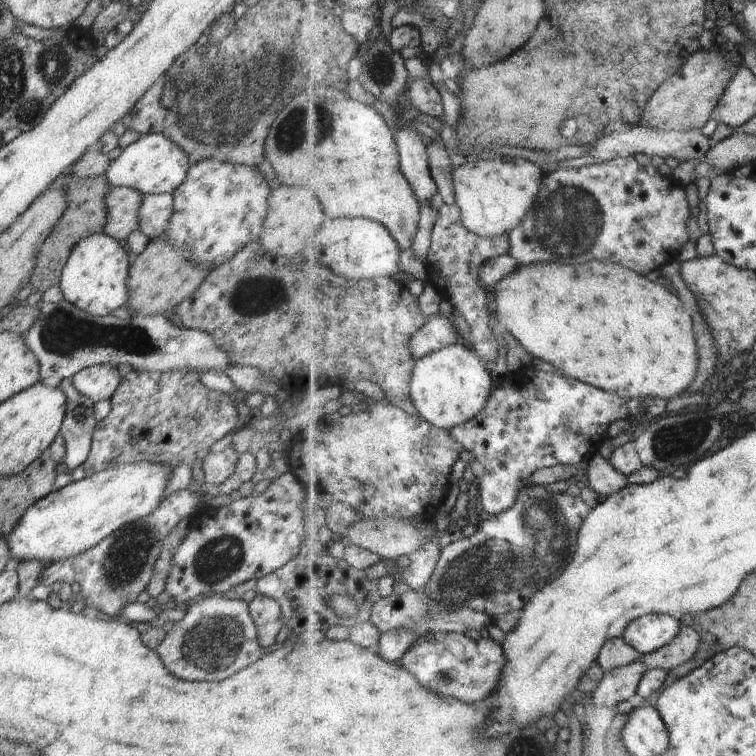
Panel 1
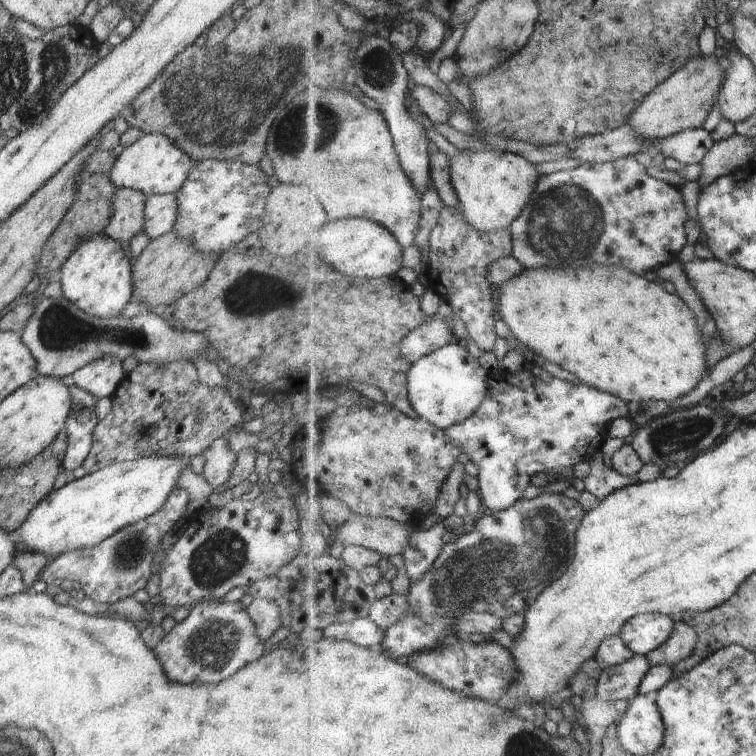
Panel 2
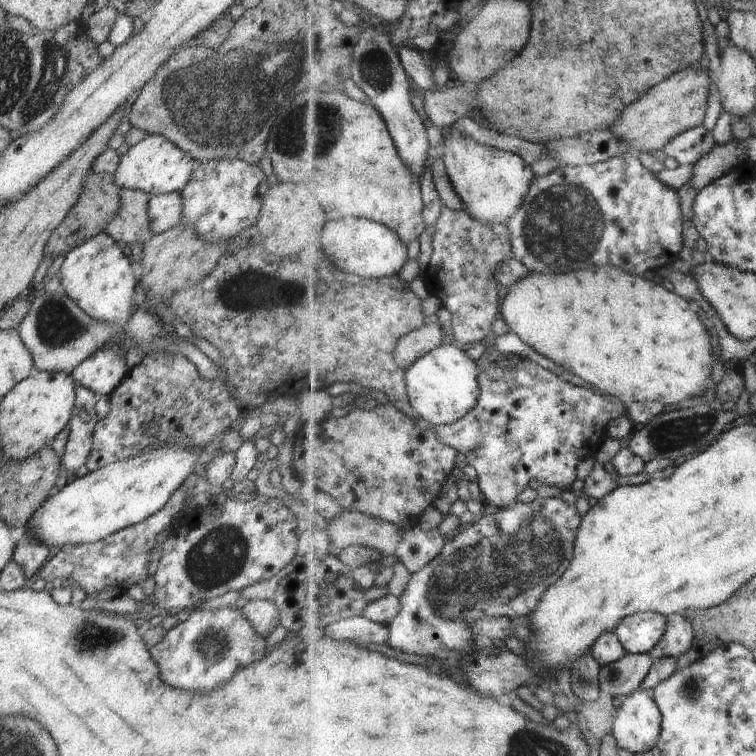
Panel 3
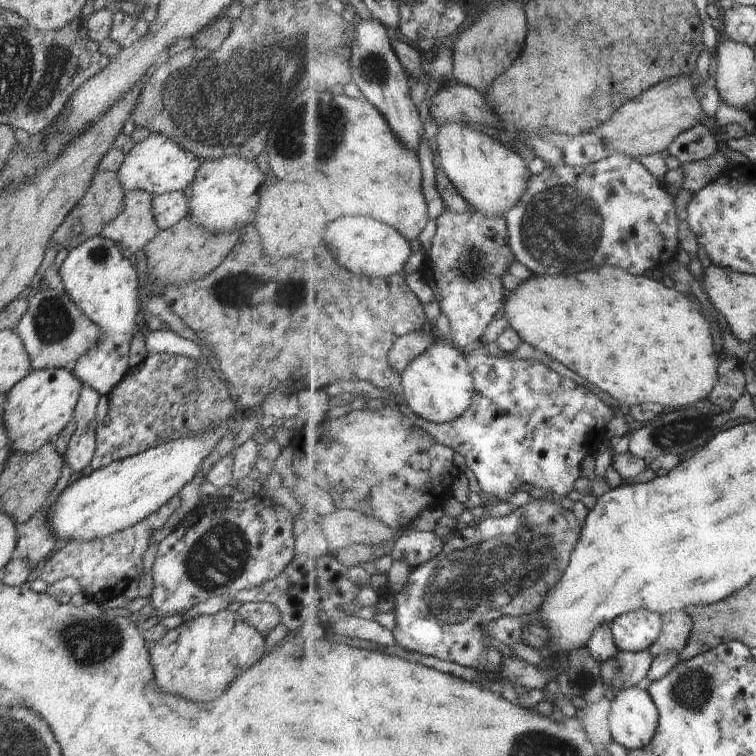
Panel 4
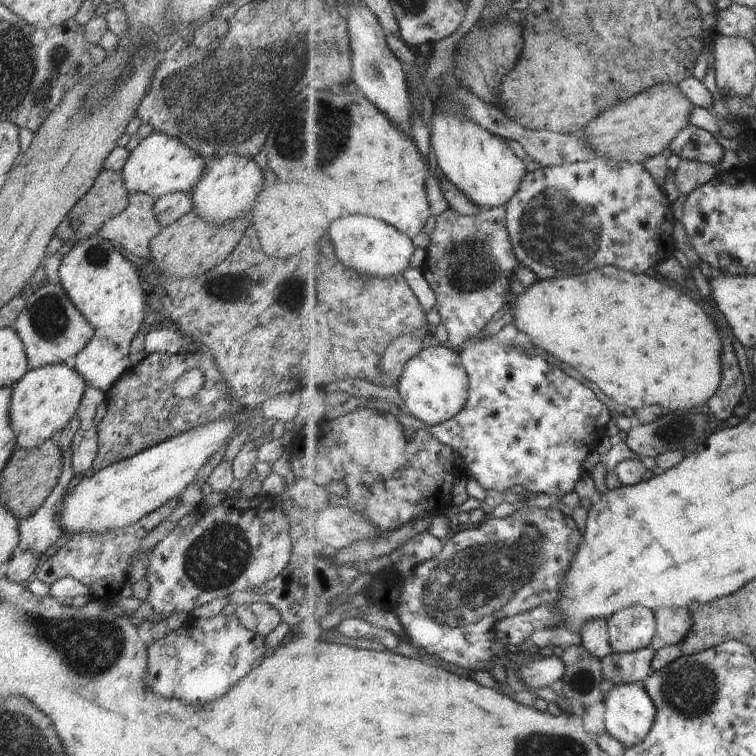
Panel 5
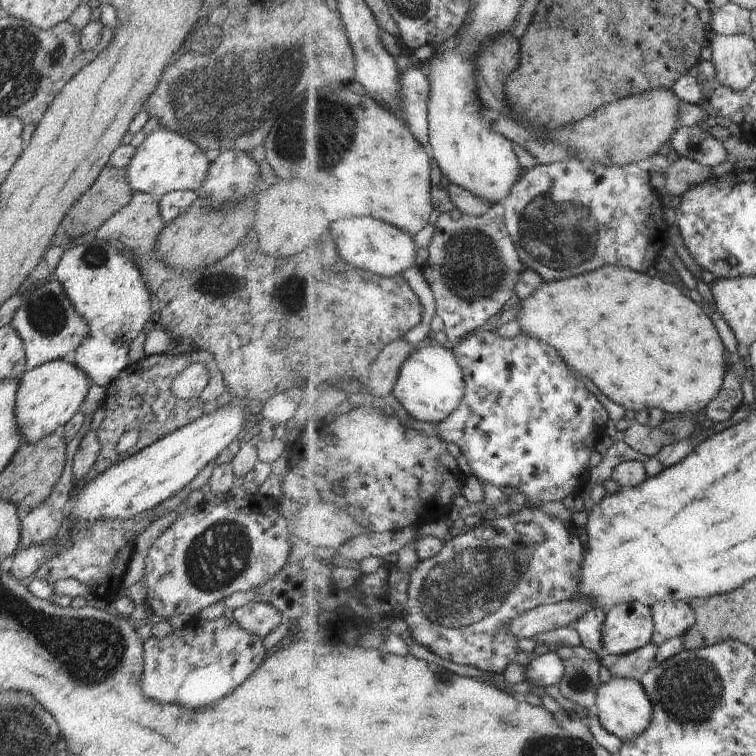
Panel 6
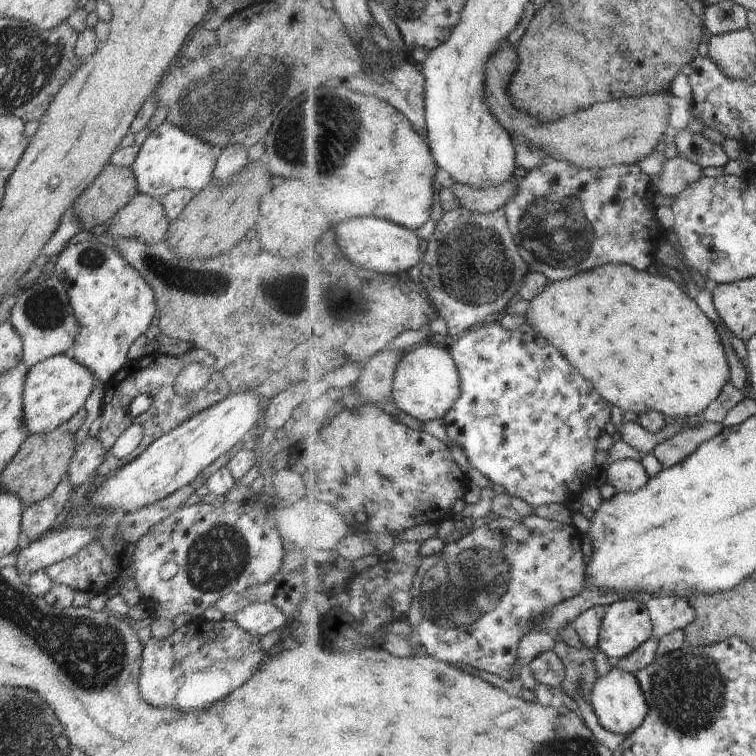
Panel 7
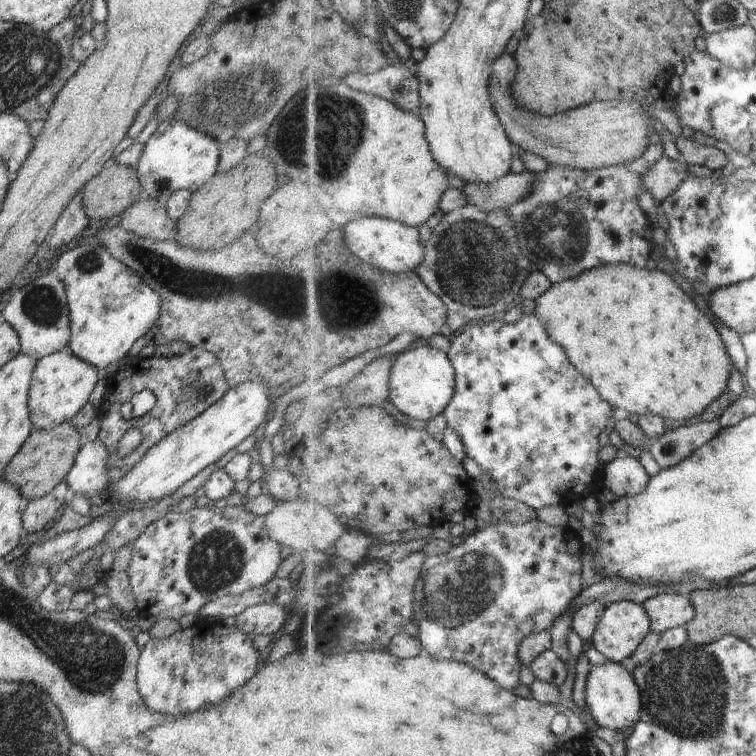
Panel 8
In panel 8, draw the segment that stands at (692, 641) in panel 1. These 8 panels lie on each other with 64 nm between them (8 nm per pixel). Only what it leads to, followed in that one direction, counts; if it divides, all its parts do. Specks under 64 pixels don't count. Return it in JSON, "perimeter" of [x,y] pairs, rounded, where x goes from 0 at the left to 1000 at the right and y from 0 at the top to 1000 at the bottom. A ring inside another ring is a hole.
{"perimeter":[[[877,784],[858,792],[852,802],[861,816],[864,833],[876,839],[901,827],[910,828],[923,816],[910,787]]]}

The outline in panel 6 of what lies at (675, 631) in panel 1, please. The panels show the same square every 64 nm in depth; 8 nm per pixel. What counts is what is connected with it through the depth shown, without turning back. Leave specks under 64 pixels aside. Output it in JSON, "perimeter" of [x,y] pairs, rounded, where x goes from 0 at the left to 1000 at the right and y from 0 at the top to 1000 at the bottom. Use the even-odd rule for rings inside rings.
{"perimeter":[[[848,796],[821,799],[803,810],[799,827],[802,864],[828,866],[860,852],[866,841],[864,804]]]}

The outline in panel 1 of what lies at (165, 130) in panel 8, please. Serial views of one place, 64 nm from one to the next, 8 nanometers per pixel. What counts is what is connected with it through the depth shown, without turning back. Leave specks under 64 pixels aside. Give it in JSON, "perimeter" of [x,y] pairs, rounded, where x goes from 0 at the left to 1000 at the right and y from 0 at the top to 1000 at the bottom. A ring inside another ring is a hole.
{"perimeter":[[[196,176],[163,196],[138,231],[149,247],[169,247],[193,258],[228,255],[243,241],[251,218],[247,204],[220,177]]]}

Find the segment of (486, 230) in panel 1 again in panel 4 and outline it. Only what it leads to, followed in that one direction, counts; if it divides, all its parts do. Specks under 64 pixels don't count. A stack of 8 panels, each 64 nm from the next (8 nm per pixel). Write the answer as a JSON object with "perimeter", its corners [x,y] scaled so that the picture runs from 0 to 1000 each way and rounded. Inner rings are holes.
{"perimeter":[[[594,163],[579,171],[581,220],[627,278],[646,287],[669,287],[688,269],[688,262],[697,254],[698,241],[705,233],[698,225],[696,210],[679,194],[639,177],[632,168],[628,171],[620,163]]]}

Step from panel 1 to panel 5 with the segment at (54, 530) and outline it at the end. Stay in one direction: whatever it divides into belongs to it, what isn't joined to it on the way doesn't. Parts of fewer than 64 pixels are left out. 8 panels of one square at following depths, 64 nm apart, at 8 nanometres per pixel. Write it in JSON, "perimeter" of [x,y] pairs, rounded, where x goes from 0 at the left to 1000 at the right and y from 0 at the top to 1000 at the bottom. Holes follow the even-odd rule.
{"perimeter":[[[316,550],[275,558],[111,631],[82,661],[79,698],[95,708],[135,706],[172,696],[224,661],[237,660],[275,606],[304,585],[319,566],[313,563],[319,563]]]}

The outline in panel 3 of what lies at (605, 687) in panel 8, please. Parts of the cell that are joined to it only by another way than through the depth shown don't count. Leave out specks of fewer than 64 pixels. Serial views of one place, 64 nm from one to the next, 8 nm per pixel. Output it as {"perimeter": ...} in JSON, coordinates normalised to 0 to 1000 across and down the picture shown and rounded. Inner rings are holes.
{"perimeter":[[[849,910],[823,929],[811,962],[817,987],[839,997],[865,991],[877,968],[878,948],[864,918]]]}

